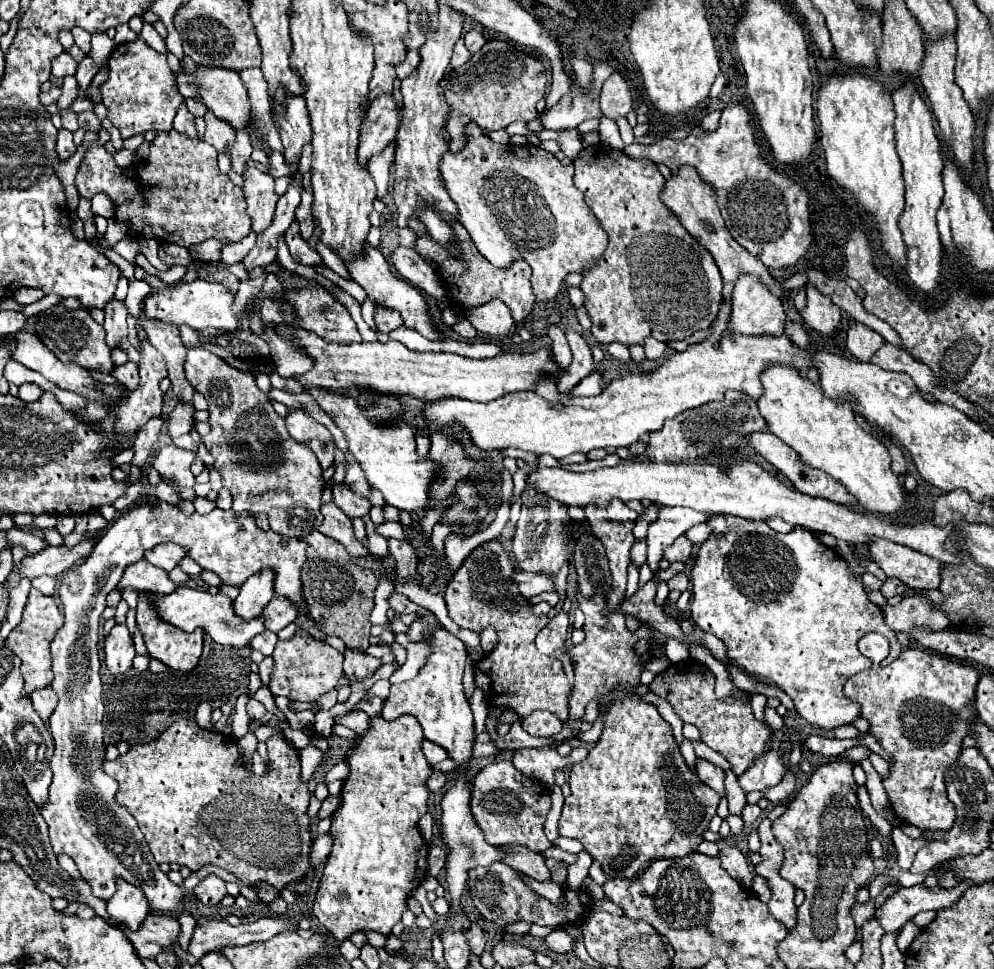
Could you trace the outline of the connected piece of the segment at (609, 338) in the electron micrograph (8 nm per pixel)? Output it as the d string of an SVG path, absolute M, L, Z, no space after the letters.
M598 143L594 147L588 147L584 149L576 159L574 159L574 167L576 167L576 175L574 175L574 185L582 191L584 199L586 199L586 205L590 207L590 211L594 213L594 217L598 219L598 223L602 225L602 229L608 233L610 241L608 241L608 249L604 251L602 259L590 269L584 273L584 279L582 279L582 285L580 289L584 291L586 295L586 311L594 323L592 327L592 335L598 343L602 345L610 345L614 341L630 347L630 345L644 345L644 339L646 337L654 337L658 341L676 341L676 339L686 339L688 335L692 335L694 331L700 331L700 329L706 329L714 323L716 315L718 315L718 309L720 309L720 303L722 303L722 277L720 277L720 271L712 259L712 255L682 227L682 223L678 221L678 217L674 215L674 211L670 207L666 207L662 201L660 201L660 193L664 189L664 183L666 179L662 177L662 173L658 171L658 167L652 163L652 161L646 161L646 159L640 159L640 161L634 161L630 157L626 157L622 151L614 151L610 149L608 145L604 143Z

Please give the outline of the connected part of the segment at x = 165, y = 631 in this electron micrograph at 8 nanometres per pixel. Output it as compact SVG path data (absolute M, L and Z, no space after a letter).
M140 599L136 609L138 629L144 637L146 649L150 655L174 671L192 671L202 653L202 637L204 631L196 629L194 633L186 633L176 629L154 615L148 601Z

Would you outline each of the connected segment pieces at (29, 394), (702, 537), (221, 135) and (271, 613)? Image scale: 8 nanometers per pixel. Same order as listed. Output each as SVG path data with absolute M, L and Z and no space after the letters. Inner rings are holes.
M20 385L18 397L22 401L36 401L40 395L42 395L42 389L38 389L38 385Z
M698 523L698 525L694 525L692 529L688 529L688 531L686 531L688 541L692 541L694 545L704 543L708 535L710 535L710 529L708 529L708 525L706 525L706 523Z
M207 113L204 115L204 121L206 121L206 133L204 133L204 141L214 145L218 153L224 153L226 147L230 143L234 143L234 135L236 131L232 129L230 123L218 119L214 113Z
M274 597L264 609L262 609L262 619L266 621L266 629L278 633L280 629L284 629L286 625L294 623L294 619L298 617L294 605L284 599L284 597Z

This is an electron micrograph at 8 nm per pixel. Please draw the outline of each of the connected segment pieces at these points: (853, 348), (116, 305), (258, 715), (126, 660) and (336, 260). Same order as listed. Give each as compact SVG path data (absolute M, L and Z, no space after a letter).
M848 319L850 323L850 329L848 329L848 349L850 353L860 359L860 361L868 361L882 345L884 345L884 339L872 331L870 327L854 321L854 319Z
M110 301L104 307L106 313L106 321L104 321L104 329L106 329L106 343L110 345L110 349L118 349L120 343L128 337L128 329L126 329L126 307L122 301Z
M248 699L248 703L246 703L246 711L248 711L248 715L250 715L250 719L254 719L254 721L260 721L262 717L264 717L264 713L266 713L266 709L264 709L264 705L260 703L260 701L256 701L256 699Z
M126 625L112 627L112 631L104 639L102 651L104 651L106 667L112 675L122 675L132 667L132 659L136 651L134 651L134 643Z
M328 247L326 254L322 255L323 263L346 280L353 280L348 269L340 258Z

